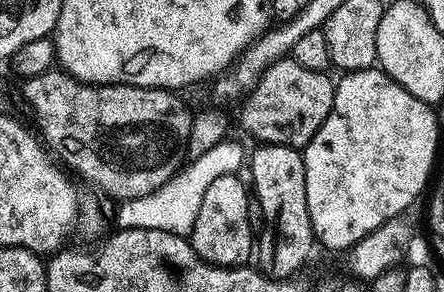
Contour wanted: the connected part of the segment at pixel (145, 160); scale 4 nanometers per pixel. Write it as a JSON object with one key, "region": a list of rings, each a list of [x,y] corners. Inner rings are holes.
{"region":[[[63,70],[40,72],[24,84],[24,96],[36,115],[39,135],[84,180],[97,184],[116,202],[142,198],[180,171],[186,160],[193,113],[167,88],[135,88],[129,84],[83,84]]]}

